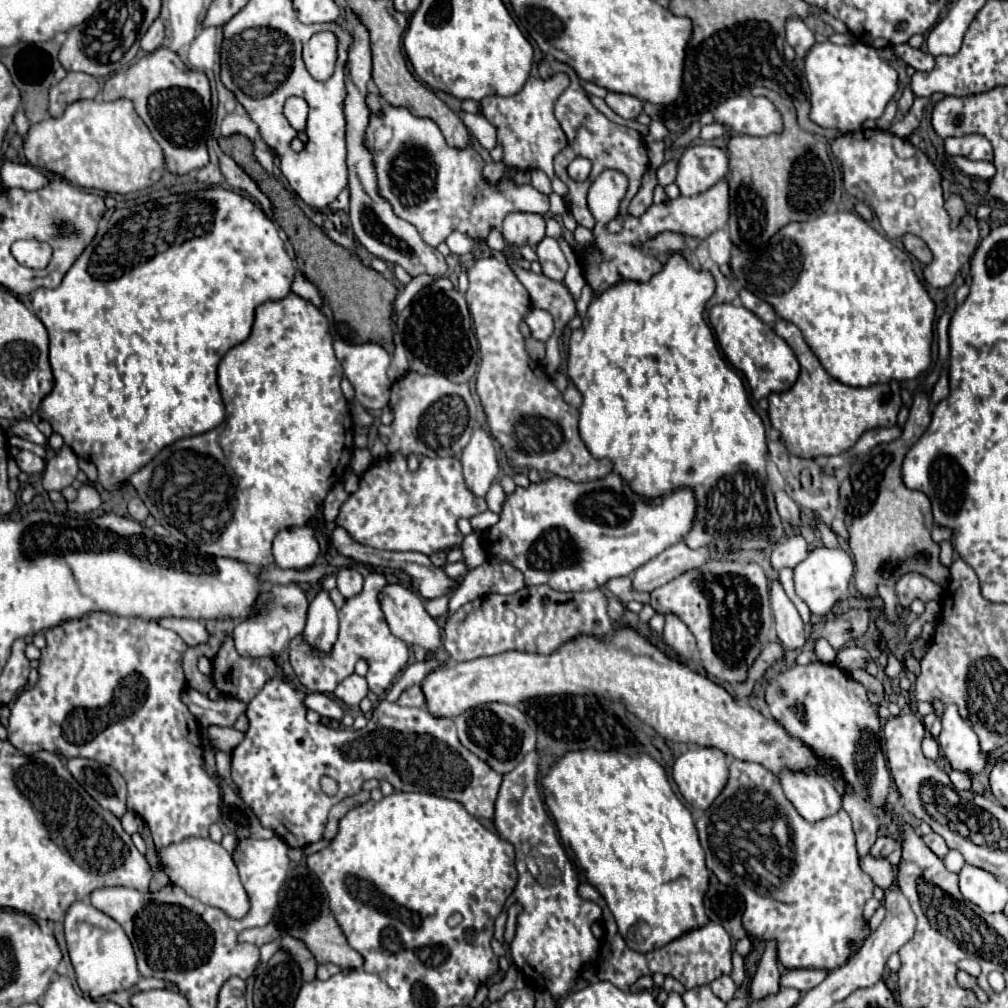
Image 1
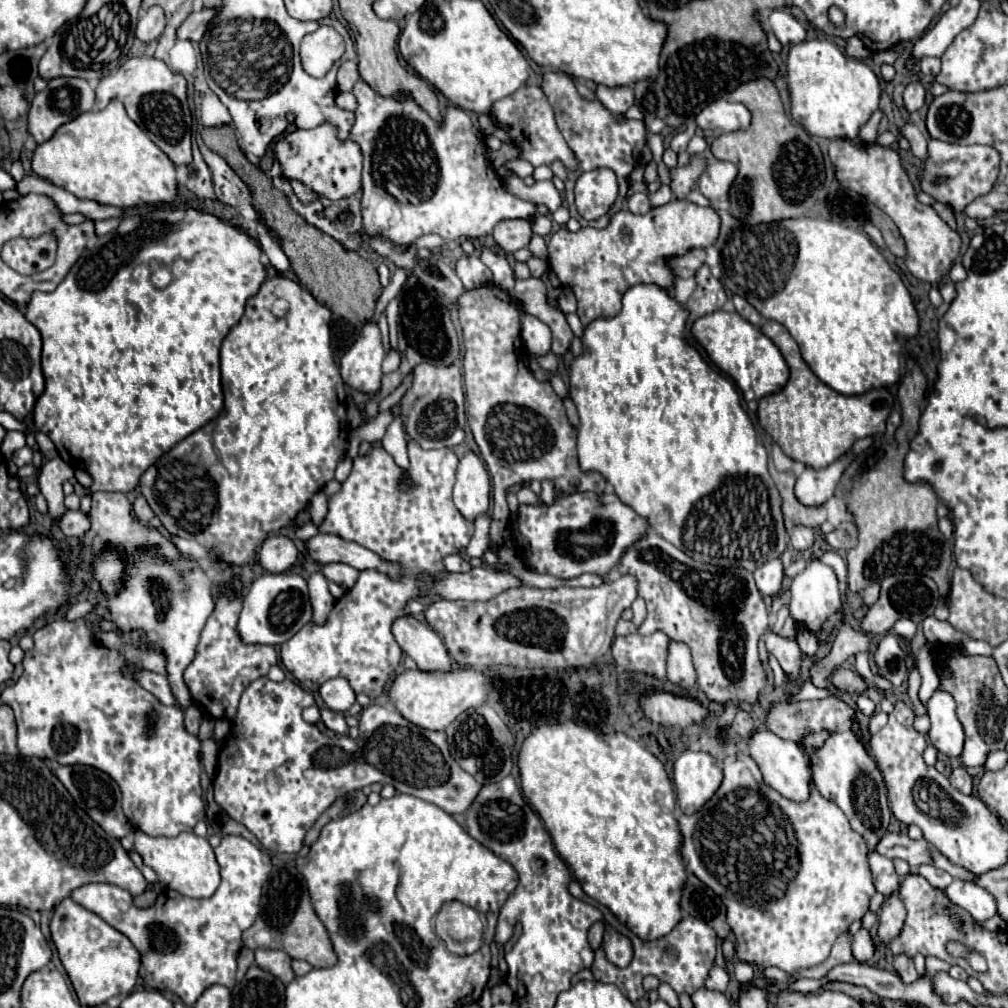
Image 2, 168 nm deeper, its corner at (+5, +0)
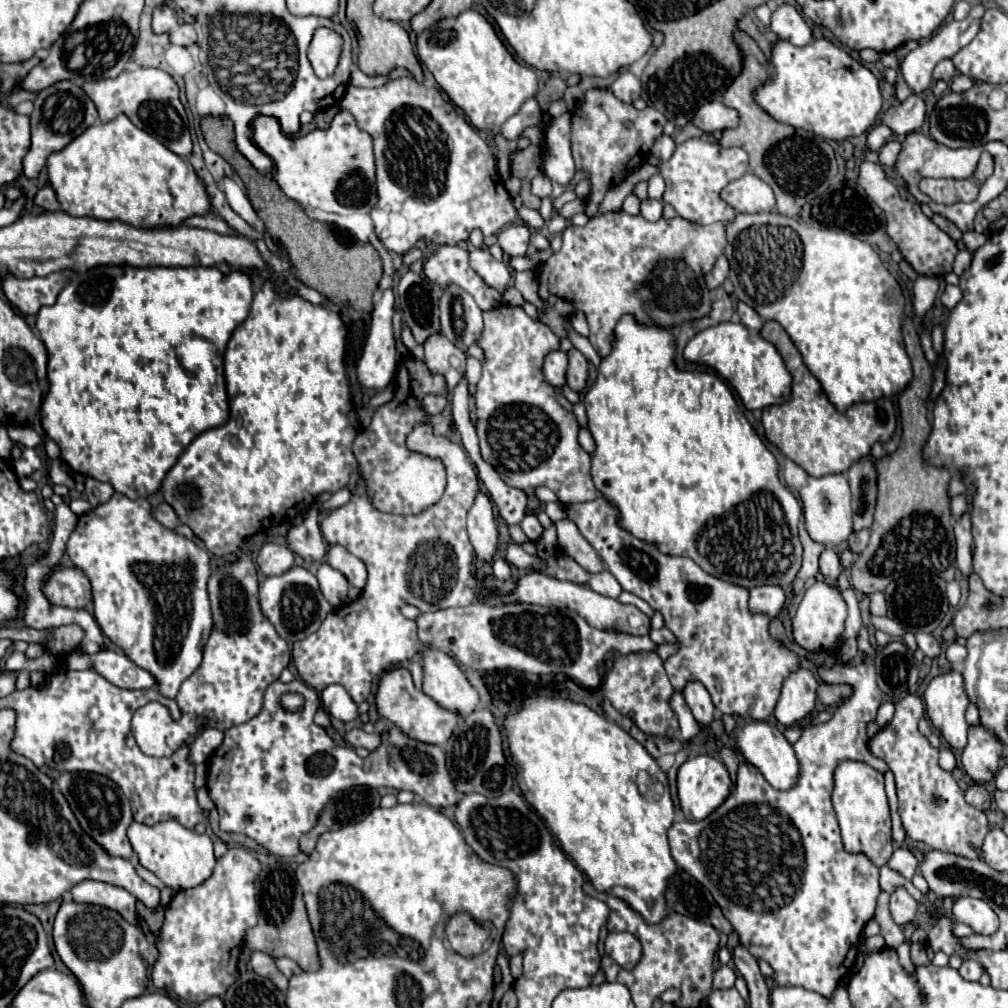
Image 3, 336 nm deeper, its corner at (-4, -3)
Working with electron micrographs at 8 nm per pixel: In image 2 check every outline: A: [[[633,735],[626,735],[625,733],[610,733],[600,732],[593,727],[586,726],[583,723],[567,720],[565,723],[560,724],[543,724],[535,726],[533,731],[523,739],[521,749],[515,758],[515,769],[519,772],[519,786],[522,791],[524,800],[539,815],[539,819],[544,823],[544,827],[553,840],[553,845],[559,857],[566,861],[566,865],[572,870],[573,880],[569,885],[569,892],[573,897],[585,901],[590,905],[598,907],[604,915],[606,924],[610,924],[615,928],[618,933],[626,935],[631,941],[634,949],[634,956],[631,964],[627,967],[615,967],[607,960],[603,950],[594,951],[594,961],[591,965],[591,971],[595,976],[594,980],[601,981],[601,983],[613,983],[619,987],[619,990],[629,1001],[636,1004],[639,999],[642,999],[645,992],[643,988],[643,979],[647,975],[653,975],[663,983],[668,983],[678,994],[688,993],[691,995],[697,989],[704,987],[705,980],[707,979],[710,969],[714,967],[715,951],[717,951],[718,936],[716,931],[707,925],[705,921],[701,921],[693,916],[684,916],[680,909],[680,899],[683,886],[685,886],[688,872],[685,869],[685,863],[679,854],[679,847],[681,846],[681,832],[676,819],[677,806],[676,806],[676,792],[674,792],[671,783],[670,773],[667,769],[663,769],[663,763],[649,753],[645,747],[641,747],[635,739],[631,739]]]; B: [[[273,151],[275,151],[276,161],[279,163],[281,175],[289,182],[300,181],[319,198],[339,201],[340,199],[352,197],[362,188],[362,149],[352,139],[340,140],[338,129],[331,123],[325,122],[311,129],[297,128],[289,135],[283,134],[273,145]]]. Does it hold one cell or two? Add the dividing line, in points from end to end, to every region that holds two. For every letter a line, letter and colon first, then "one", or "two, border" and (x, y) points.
A: two, border (573, 879), (594, 900), (604, 904), (621, 922), (646, 940), (666, 934), (683, 915)
B: one

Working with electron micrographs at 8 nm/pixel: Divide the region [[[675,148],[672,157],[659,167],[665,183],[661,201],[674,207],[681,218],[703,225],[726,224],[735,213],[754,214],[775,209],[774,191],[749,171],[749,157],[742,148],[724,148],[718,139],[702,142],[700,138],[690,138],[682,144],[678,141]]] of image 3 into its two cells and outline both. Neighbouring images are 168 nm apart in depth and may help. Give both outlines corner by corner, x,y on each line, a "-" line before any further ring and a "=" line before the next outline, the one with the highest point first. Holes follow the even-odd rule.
690,138
686,142
677,142
672,157
659,167
659,173
665,183
665,192
661,201
668,203
677,215
698,224
710,225
716,222
727,223
735,215
734,209
721,198
721,190
729,182
741,178
749,171
749,157
737,147
724,148
718,139
714,142
702,142
700,138
=
751,171
729,182
721,190
721,198
735,213
754,214
775,209
776,199
772,188

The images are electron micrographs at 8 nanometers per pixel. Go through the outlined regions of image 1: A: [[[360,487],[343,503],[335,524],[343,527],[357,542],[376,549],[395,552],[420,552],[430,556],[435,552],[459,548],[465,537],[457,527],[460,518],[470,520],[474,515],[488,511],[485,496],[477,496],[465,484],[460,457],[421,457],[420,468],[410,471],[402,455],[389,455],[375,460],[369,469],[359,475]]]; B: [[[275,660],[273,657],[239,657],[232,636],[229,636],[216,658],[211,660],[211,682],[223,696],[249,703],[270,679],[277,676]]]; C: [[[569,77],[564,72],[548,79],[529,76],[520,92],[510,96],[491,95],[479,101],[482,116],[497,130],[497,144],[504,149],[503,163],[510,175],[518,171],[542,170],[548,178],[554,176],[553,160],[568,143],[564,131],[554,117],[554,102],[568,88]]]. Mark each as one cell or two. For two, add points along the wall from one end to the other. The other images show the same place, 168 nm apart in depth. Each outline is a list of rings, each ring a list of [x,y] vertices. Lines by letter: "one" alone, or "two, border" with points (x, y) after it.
A: one
B: one
C: one

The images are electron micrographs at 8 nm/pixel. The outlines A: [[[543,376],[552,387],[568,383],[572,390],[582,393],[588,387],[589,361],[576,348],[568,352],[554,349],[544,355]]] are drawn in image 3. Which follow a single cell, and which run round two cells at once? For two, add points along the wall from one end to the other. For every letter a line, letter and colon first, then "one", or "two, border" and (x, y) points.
A: two, border (567, 352), (567, 366), (564, 372), (566, 382)

